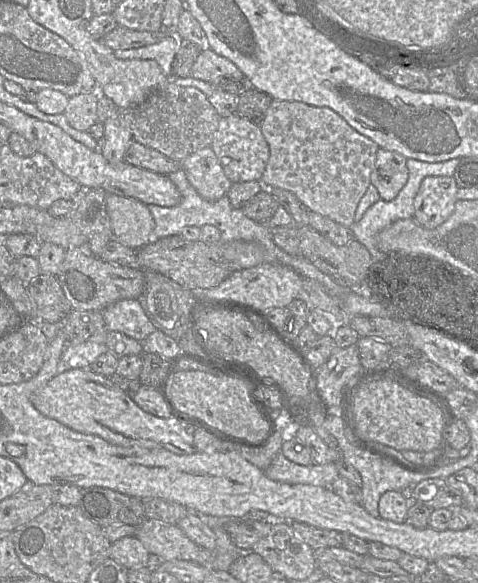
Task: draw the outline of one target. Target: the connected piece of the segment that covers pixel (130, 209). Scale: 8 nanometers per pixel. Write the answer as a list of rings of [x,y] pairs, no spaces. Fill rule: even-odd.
[[[107,194],[105,205],[114,240],[132,249],[142,248],[153,240],[154,219],[148,205],[115,194]]]

